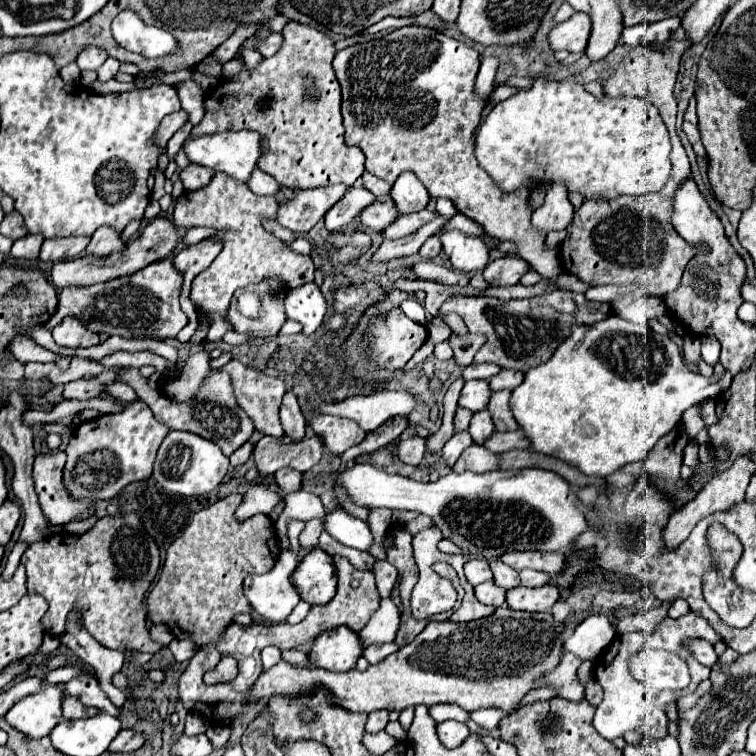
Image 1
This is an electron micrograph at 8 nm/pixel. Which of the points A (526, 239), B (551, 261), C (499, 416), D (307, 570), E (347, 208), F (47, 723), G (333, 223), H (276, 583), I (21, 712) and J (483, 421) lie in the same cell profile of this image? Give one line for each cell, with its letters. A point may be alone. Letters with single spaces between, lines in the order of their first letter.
A B
C
D
E G
F I
H
J

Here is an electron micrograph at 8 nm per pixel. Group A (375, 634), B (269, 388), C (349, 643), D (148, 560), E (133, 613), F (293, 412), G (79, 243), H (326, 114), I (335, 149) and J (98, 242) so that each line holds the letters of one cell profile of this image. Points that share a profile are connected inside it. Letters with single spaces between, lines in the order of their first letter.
A
B
C
D E
F
G
H I
J

